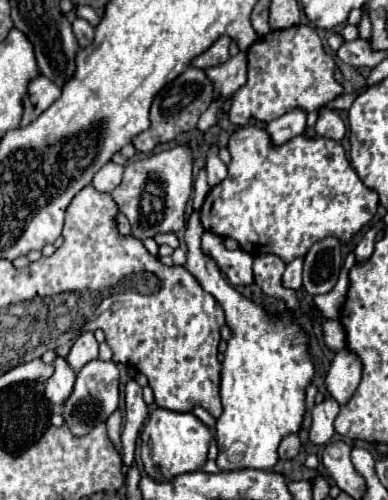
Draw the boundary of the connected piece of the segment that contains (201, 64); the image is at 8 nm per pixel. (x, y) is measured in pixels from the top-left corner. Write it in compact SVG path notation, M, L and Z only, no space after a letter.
M220 36L206 52L202 52L200 56L194 58L192 66L206 70L206 68L224 64L224 62L230 58L230 56L228 56L228 46L230 46L230 42L232 42L232 40L230 40L228 36Z

